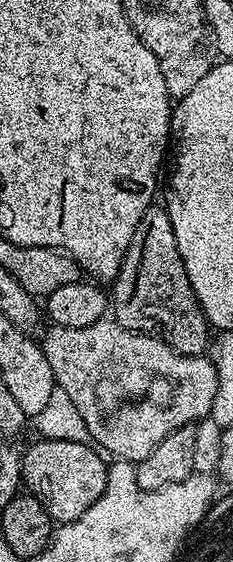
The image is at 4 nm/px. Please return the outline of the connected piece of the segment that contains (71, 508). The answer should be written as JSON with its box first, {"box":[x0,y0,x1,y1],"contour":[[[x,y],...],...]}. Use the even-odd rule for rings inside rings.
{"box":[20,438,109,525],"contour":[[[41,438],[37,442],[32,444],[29,449],[27,446],[22,455],[20,473],[23,486],[27,488],[33,499],[44,505],[46,513],[51,517],[53,524],[59,525],[78,521],[78,517],[82,517],[82,513],[86,513],[86,509],[90,509],[90,505],[94,505],[94,501],[98,501],[98,497],[102,497],[108,480],[109,464],[104,463],[97,448],[88,443],[46,438]]]}

